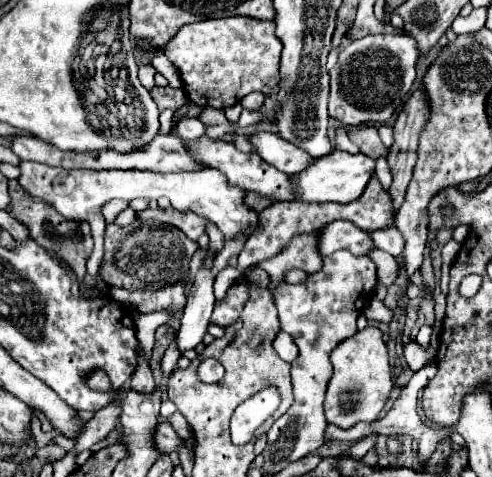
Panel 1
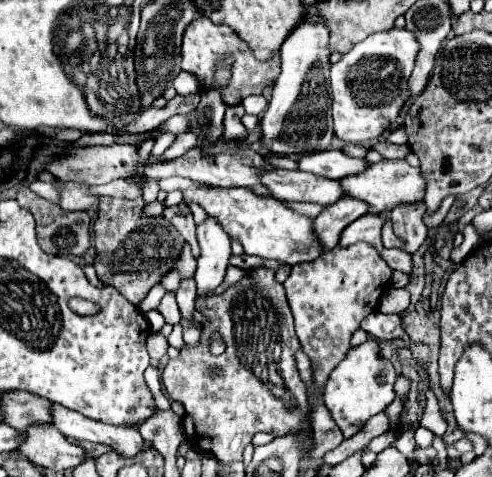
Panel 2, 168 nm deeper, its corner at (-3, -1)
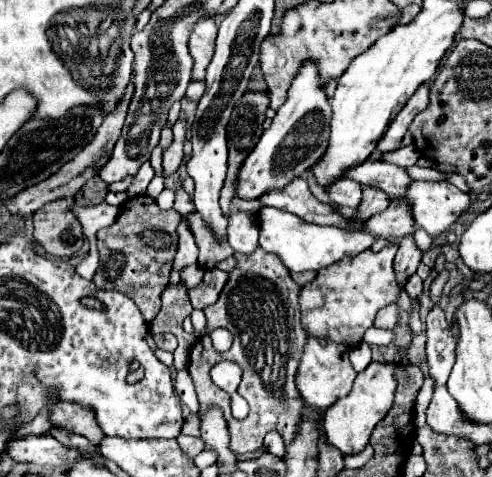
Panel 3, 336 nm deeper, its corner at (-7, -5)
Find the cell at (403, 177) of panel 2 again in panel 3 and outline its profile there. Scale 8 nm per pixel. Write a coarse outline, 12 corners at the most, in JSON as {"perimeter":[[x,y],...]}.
{"perimeter":[[412,181],[404,199],[432,239],[472,205],[448,181]]}

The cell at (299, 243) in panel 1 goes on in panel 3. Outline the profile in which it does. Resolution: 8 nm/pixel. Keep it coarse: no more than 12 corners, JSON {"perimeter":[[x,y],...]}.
{"perimeter":[[364,187],[354,223],[382,213],[390,197],[378,187]]}

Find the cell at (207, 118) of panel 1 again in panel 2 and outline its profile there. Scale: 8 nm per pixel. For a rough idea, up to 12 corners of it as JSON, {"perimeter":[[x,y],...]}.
{"perimeter":[[193,130],[177,135],[176,141],[158,157],[171,161],[197,144]]}

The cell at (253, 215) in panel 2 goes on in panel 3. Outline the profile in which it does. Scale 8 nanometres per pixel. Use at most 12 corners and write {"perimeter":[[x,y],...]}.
{"perimeter":[[264,207],[260,247],[290,271],[370,249],[364,231],[306,223]]}

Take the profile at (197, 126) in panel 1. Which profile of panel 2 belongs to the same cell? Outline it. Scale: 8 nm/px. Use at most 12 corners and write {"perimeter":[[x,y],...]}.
{"perimeter":[[162,133],[152,149],[154,157],[162,155],[174,141],[174,133]]}

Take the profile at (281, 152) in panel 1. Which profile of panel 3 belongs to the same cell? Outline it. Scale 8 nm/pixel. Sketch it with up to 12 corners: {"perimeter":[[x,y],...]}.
{"perimeter":[[364,161],[346,173],[390,197],[404,195],[412,177],[404,167]]}

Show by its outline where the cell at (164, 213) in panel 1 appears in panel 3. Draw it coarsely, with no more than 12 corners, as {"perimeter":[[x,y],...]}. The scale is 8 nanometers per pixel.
{"perimeter":[[198,213],[186,215],[200,249],[198,265],[212,269],[234,249],[212,239]]}

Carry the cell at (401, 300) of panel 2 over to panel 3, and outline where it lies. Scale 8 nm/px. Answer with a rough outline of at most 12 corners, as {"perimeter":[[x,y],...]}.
{"perimeter":[[398,305],[378,311],[374,327],[392,329],[398,319]]}

